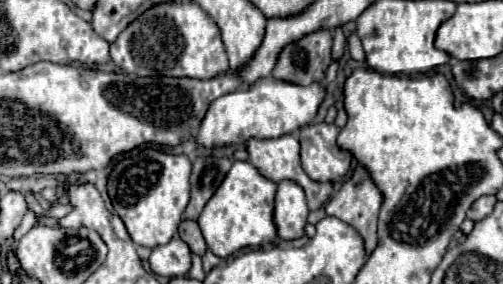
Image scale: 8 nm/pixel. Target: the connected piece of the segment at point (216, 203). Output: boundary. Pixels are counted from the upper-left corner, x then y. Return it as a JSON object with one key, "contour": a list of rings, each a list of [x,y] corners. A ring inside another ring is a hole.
{"contour":[[[234,161],[226,179],[198,217],[198,225],[208,243],[208,249],[218,257],[228,257],[242,247],[254,247],[272,241],[278,233],[274,223],[276,187],[278,185],[266,179],[250,161]]]}

